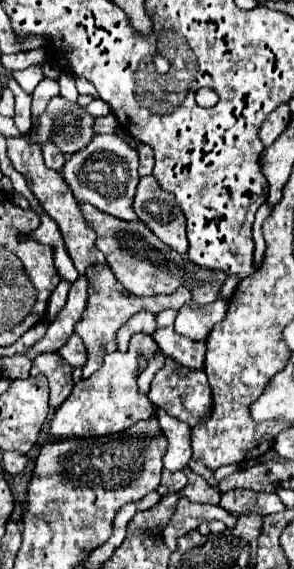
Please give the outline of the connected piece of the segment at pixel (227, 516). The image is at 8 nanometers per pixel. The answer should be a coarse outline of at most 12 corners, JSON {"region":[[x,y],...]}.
{"region":[[181,497],[167,523],[165,545],[175,551],[183,533],[201,521],[235,525],[237,517],[217,505]]}

